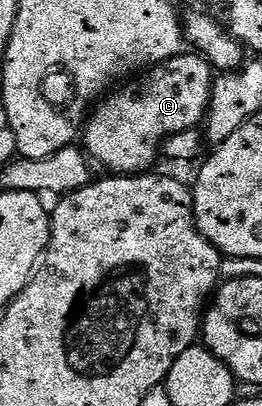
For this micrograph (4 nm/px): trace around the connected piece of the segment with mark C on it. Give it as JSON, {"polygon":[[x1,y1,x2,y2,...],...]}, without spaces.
{"polygon":[[191,55,172,56,169,60,163,60,161,64,151,65,135,78,129,79,127,82,121,83,115,90,109,91,91,109,82,128,82,140,84,136,82,144,89,157,97,165,105,164,106,167,113,168,111,171,116,174,147,173,151,169,148,167,155,162,156,155,158,157,161,155,165,138,178,134,182,130,200,128,205,123,208,115,208,103,212,97,214,69,203,56]]}

